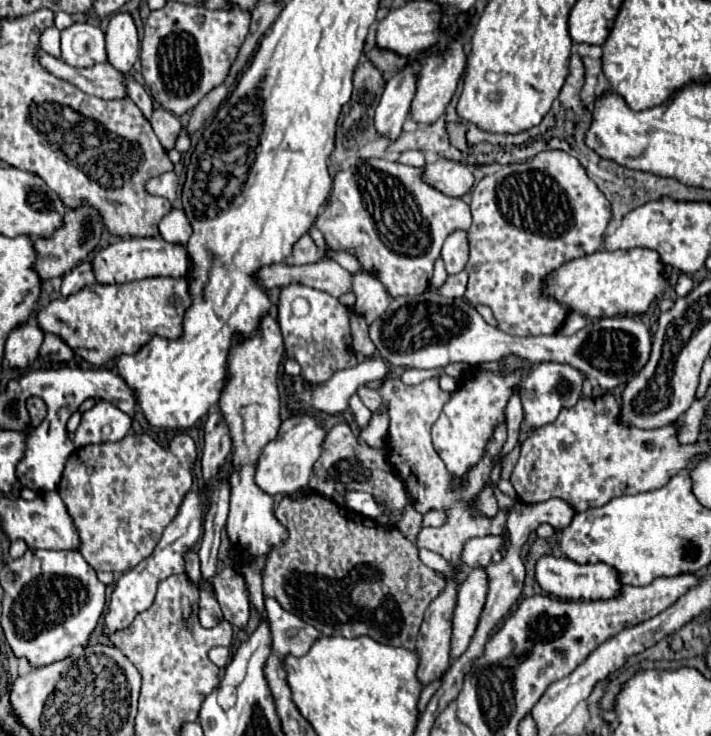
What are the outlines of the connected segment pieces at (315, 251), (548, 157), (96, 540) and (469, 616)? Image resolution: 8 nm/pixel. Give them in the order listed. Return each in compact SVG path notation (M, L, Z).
M303 236L295 248L293 254L287 258L287 264L311 264L311 262L319 262L321 258L325 258L325 252L319 250L311 238Z
M545 150L535 158L507 164L485 176L473 186L471 192L473 224L469 228L471 254L465 266L469 284L465 298L471 304L485 304L493 310L499 328L511 336L537 336L555 334L567 318L567 308L541 294L543 278L565 264L567 260L581 258L599 250L603 232L611 220L611 204L597 184L587 176L579 160L563 150Z
M177 434L169 448L159 446L151 436L125 436L119 442L101 442L77 448L63 470L59 482L59 494L79 530L79 552L95 570L127 572L141 560L151 556L165 526L175 518L185 494L189 492L193 478L191 466L197 458L195 442L187 434Z
M485 568L469 570L465 582L459 586L459 600L453 616L453 638L451 638L451 658L457 660L471 642L477 628L479 614L483 610L487 596L487 572Z

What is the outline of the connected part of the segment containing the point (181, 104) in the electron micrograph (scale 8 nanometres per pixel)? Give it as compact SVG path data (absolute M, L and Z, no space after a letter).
M167 2L163 8L153 10L145 22L145 36L141 42L143 78L153 98L175 116L181 116L193 106L197 106L197 102L205 94L209 94L227 78L229 68L235 62L239 48L249 32L249 20L251 14L243 12L239 6L233 6L233 10L207 10L203 6Z

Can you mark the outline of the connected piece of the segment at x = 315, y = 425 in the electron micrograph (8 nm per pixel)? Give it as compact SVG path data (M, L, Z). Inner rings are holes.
M295 412L289 418L285 418L281 422L277 438L271 440L263 448L263 454L259 456L257 472L255 472L257 486L271 496L293 494L293 492L305 488L311 478L313 464L321 454L323 438L325 438L325 430L321 426L321 418L317 418L313 414L301 414L301 412Z

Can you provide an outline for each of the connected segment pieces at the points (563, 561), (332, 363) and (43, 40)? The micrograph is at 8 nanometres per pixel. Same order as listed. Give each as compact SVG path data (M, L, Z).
M543 556L537 562L535 580L545 592L561 598L571 598L571 600L615 598L615 594L619 594L619 586L623 586L623 582L619 582L619 574L615 574L615 570L611 570L611 566L607 564L577 564L571 562L569 558L555 558L555 556Z
M289 284L279 296L279 326L285 340L285 352L301 366L301 378L305 384L323 384L337 370L357 366L357 352L351 348L349 306L343 306L327 292Z
M49 26L43 30L43 34L39 36L39 46L49 52L55 58L61 58L61 48L59 48L59 30L55 26Z

